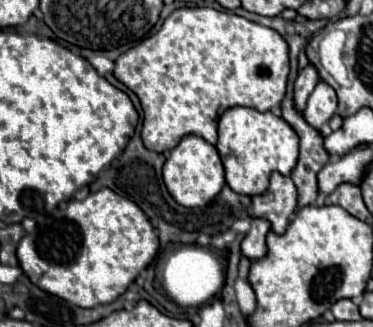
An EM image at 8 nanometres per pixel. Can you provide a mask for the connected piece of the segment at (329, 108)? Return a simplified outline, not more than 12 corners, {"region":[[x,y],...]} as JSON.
{"region":[[320,81],[302,115],[320,129],[336,113],[336,91]]}

